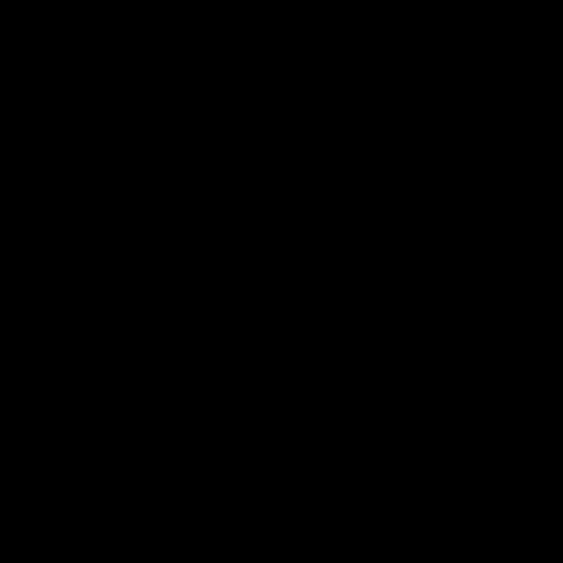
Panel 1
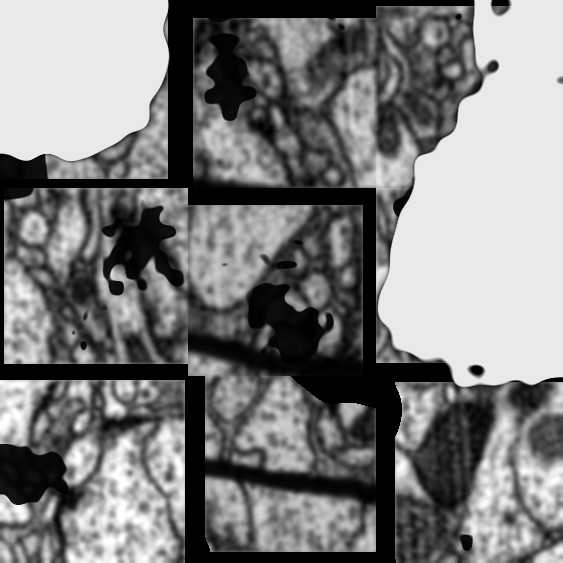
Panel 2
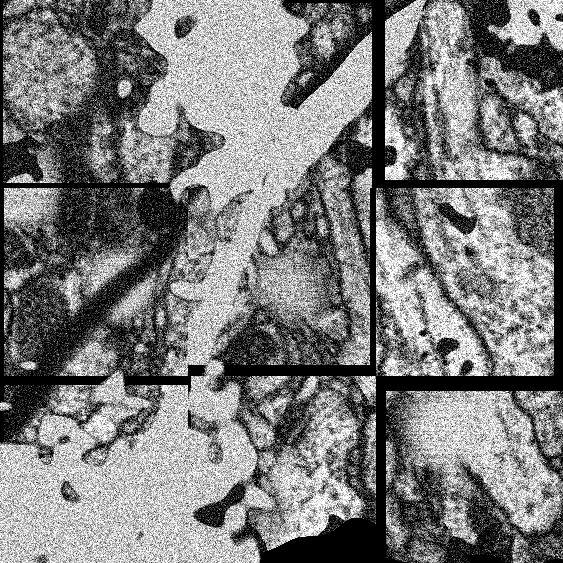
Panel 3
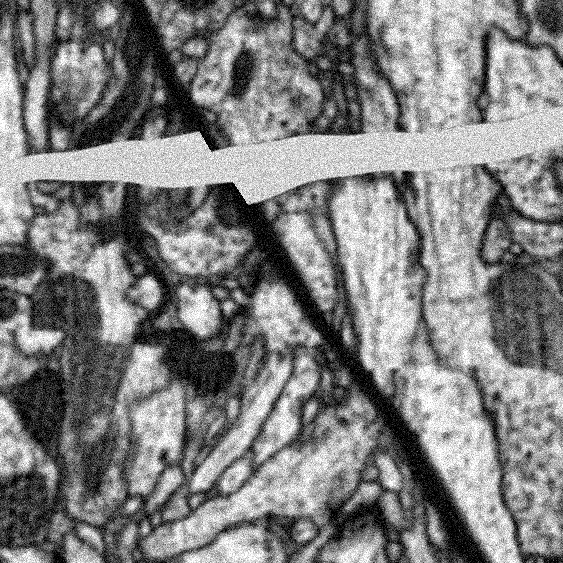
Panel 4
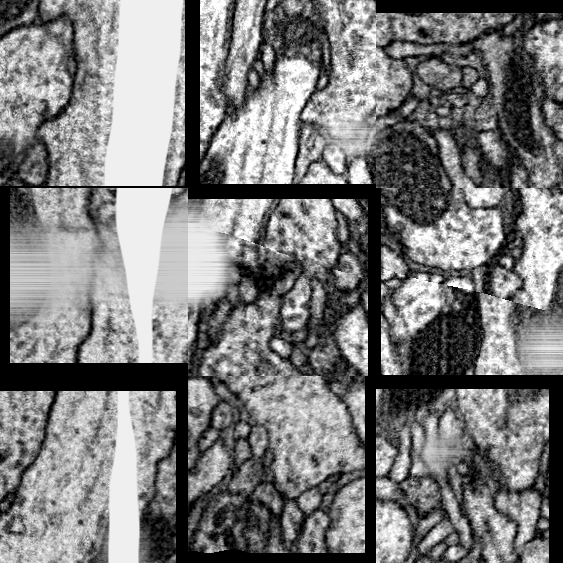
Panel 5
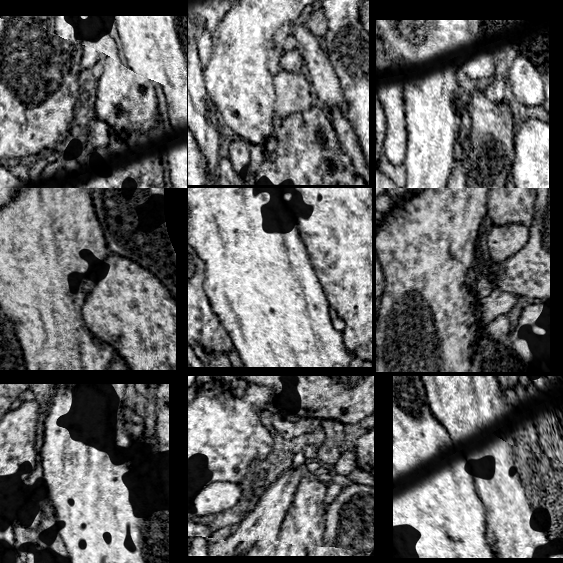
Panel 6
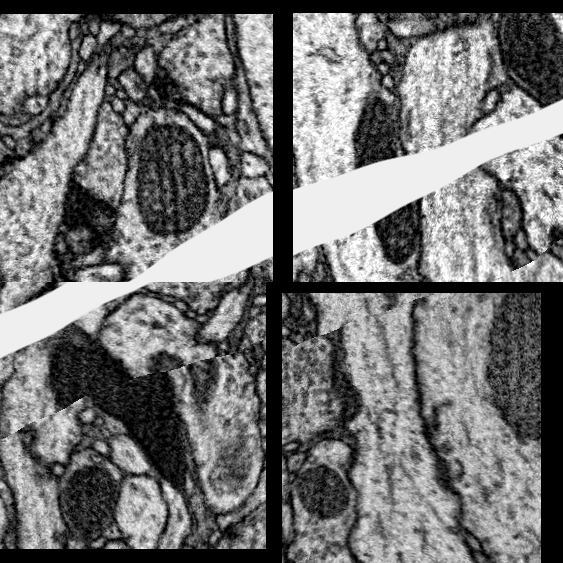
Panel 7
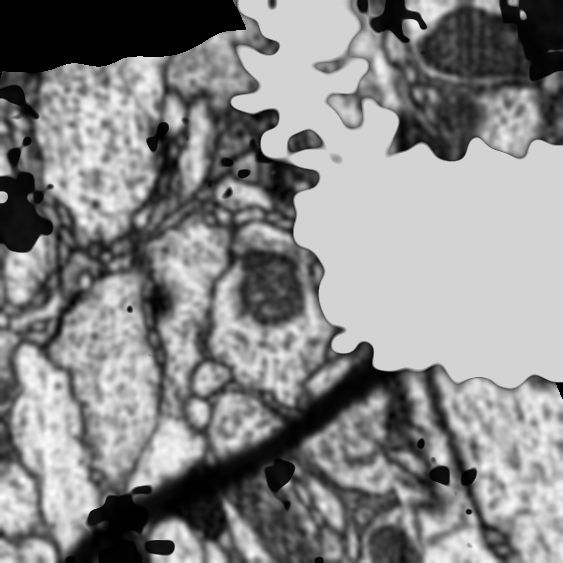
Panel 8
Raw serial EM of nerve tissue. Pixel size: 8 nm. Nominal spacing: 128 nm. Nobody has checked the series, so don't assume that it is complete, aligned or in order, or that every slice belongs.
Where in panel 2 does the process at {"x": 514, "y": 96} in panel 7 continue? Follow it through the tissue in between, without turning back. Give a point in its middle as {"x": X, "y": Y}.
{"x": 360, "y": 111}

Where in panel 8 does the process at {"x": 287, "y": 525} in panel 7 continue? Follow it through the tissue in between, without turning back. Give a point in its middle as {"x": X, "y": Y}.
{"x": 352, "y": 539}

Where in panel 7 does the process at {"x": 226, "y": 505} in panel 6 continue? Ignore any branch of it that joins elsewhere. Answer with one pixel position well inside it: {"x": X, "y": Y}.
{"x": 31, "y": 105}

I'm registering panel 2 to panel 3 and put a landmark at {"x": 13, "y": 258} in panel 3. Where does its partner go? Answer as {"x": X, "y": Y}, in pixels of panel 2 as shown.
{"x": 430, "y": 126}

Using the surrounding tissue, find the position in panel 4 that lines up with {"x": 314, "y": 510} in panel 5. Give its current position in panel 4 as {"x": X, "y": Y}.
{"x": 297, "y": 555}

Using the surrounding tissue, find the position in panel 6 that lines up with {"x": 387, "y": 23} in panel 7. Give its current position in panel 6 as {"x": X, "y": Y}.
{"x": 150, "y": 402}

